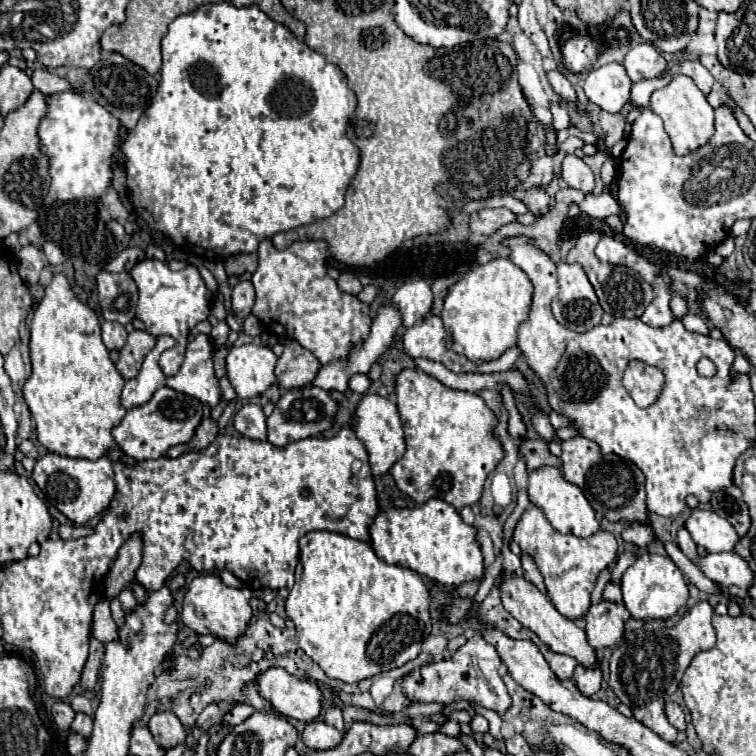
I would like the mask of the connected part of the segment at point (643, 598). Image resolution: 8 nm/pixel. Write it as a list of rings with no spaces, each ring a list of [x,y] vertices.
[[[650,552],[640,554],[638,560],[622,574],[620,584],[622,584],[624,604],[630,610],[632,618],[638,620],[650,620],[650,618],[666,620],[674,616],[688,602],[688,584],[684,580],[684,574],[668,556],[662,554],[650,554]]]

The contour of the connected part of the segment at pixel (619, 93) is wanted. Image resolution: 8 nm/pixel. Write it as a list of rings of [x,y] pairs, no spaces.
[[[618,62],[590,70],[584,82],[584,92],[590,102],[606,112],[620,112],[630,98],[630,88],[632,80],[628,78],[626,68]]]

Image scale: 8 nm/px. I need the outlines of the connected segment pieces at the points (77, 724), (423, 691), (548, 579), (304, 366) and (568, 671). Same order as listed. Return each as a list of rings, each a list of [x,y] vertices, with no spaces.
[[[78,712],[76,718],[74,718],[74,722],[72,722],[72,732],[82,734],[84,738],[88,738],[90,732],[92,732],[92,718],[86,716],[86,714],[80,714],[80,712]]]
[[[478,634],[470,638],[464,646],[460,646],[452,658],[430,662],[406,674],[400,680],[400,686],[404,696],[414,702],[424,702],[424,704],[438,702],[448,706],[452,702],[464,700],[464,702],[474,702],[482,708],[494,710],[498,714],[504,714],[512,706],[512,698],[504,686],[502,676],[498,674],[498,666],[500,666],[500,656],[496,648],[486,644],[486,640],[482,640],[482,636]]]
[[[530,506],[514,528],[514,540],[520,544],[522,552],[530,552],[538,570],[544,576],[546,594],[550,596],[552,604],[562,612],[562,616],[570,620],[582,620],[590,608],[590,594],[594,590],[598,574],[612,564],[616,558],[616,538],[610,532],[596,532],[588,538],[578,538],[574,534],[560,534],[552,528],[546,516],[536,508]]]
[[[291,339],[284,344],[284,352],[276,364],[276,376],[280,388],[302,388],[308,386],[319,370],[316,356],[302,348],[297,341]]]
[[[548,652],[546,660],[550,664],[550,668],[554,670],[554,674],[558,678],[572,678],[574,668],[576,668],[576,660],[572,656],[564,656],[564,654],[556,654],[556,652]]]

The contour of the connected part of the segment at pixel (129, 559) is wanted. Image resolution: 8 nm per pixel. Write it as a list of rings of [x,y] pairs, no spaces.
[[[136,532],[124,540],[124,544],[118,550],[118,558],[112,564],[106,580],[106,596],[112,598],[120,594],[124,588],[132,588],[136,594],[137,604],[142,605],[146,601],[146,592],[142,586],[134,584],[134,574],[142,562],[142,534]]]

